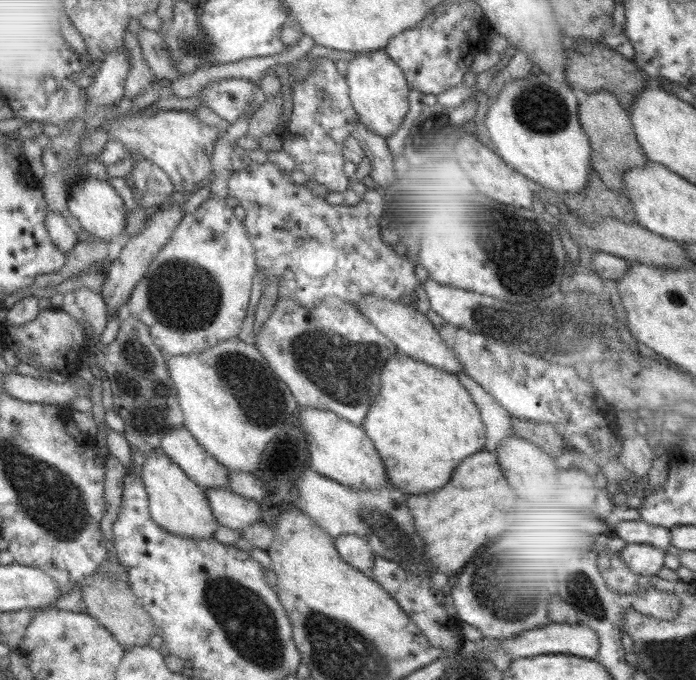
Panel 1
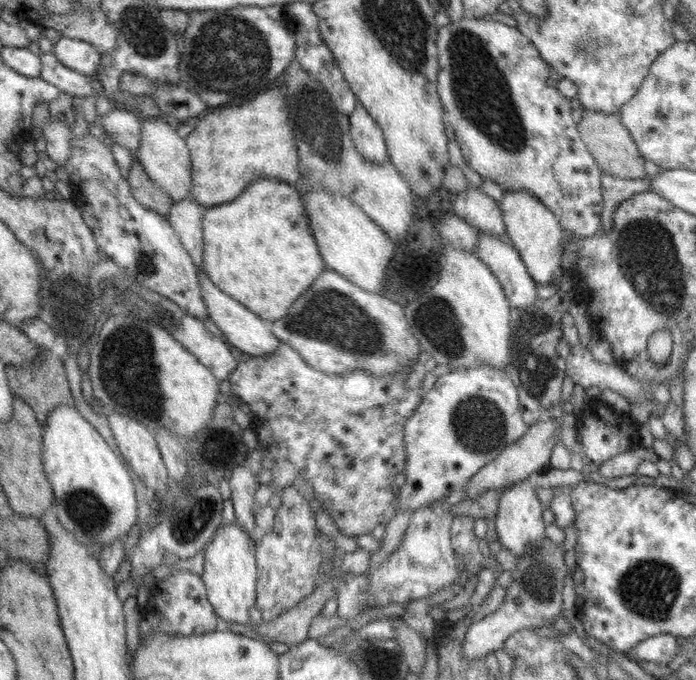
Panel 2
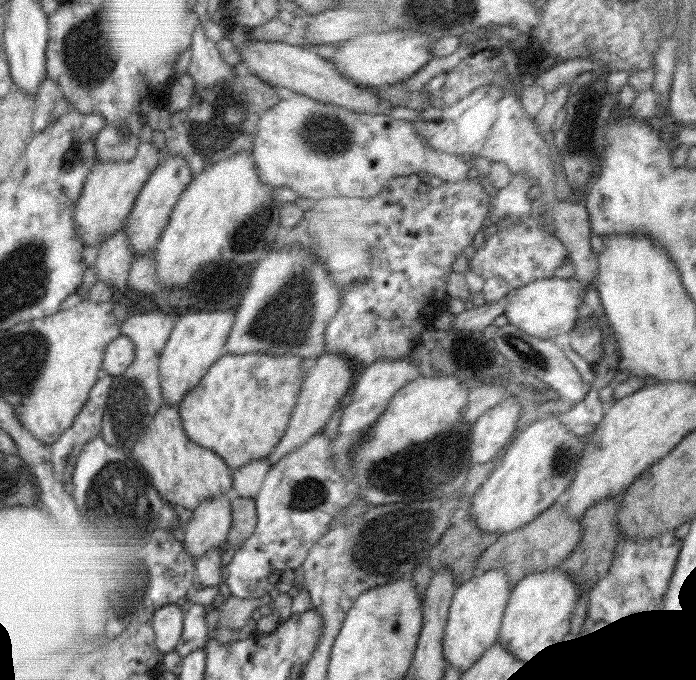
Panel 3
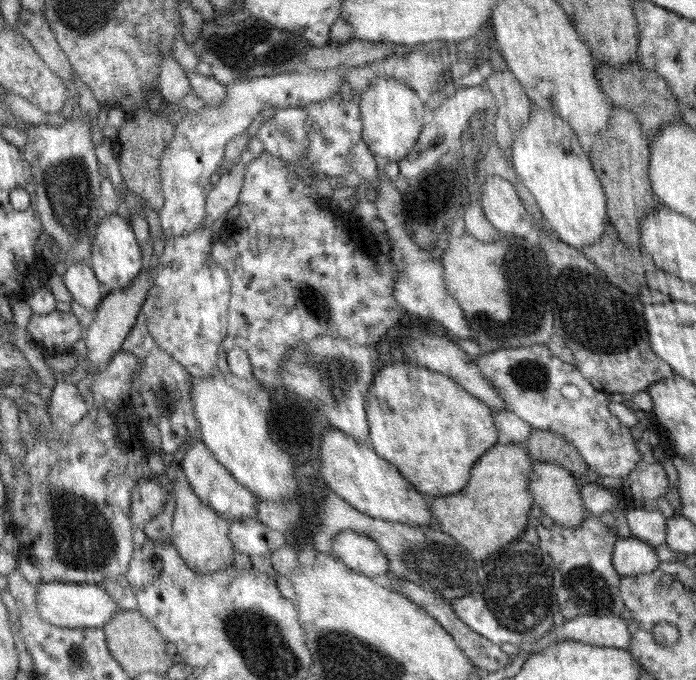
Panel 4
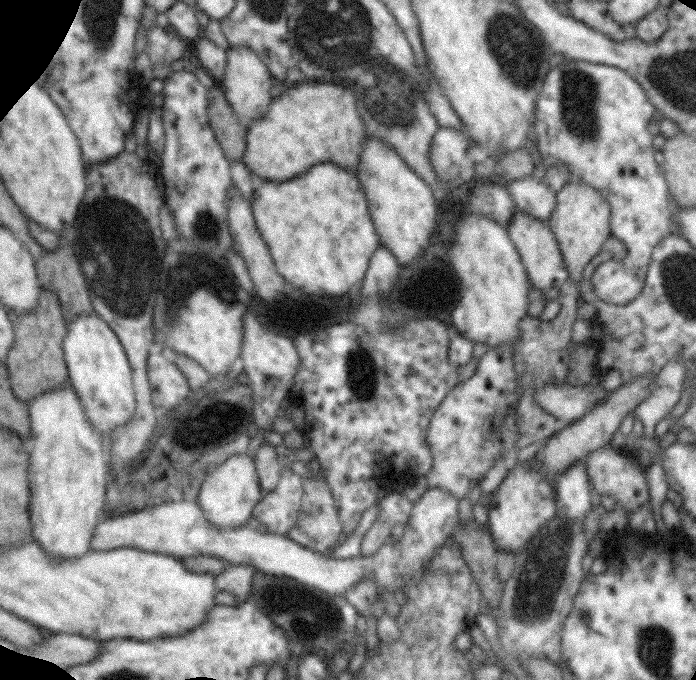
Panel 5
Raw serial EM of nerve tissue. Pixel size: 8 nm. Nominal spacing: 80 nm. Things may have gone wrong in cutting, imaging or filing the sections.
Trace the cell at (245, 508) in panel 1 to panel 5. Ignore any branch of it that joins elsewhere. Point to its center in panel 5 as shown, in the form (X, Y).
(531, 195)

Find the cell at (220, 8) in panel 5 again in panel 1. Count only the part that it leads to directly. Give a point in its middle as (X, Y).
(642, 560)

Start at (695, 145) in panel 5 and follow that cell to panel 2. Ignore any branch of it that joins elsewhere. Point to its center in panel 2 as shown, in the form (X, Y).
(614, 149)

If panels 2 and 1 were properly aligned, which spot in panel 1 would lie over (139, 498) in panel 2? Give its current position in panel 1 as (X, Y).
(490, 139)

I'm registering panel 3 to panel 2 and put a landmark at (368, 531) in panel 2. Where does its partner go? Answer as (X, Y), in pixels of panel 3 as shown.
(479, 183)

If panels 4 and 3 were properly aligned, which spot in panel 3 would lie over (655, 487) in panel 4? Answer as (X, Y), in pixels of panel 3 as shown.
(225, 625)

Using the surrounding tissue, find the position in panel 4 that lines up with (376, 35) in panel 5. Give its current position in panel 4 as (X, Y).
(486, 613)

